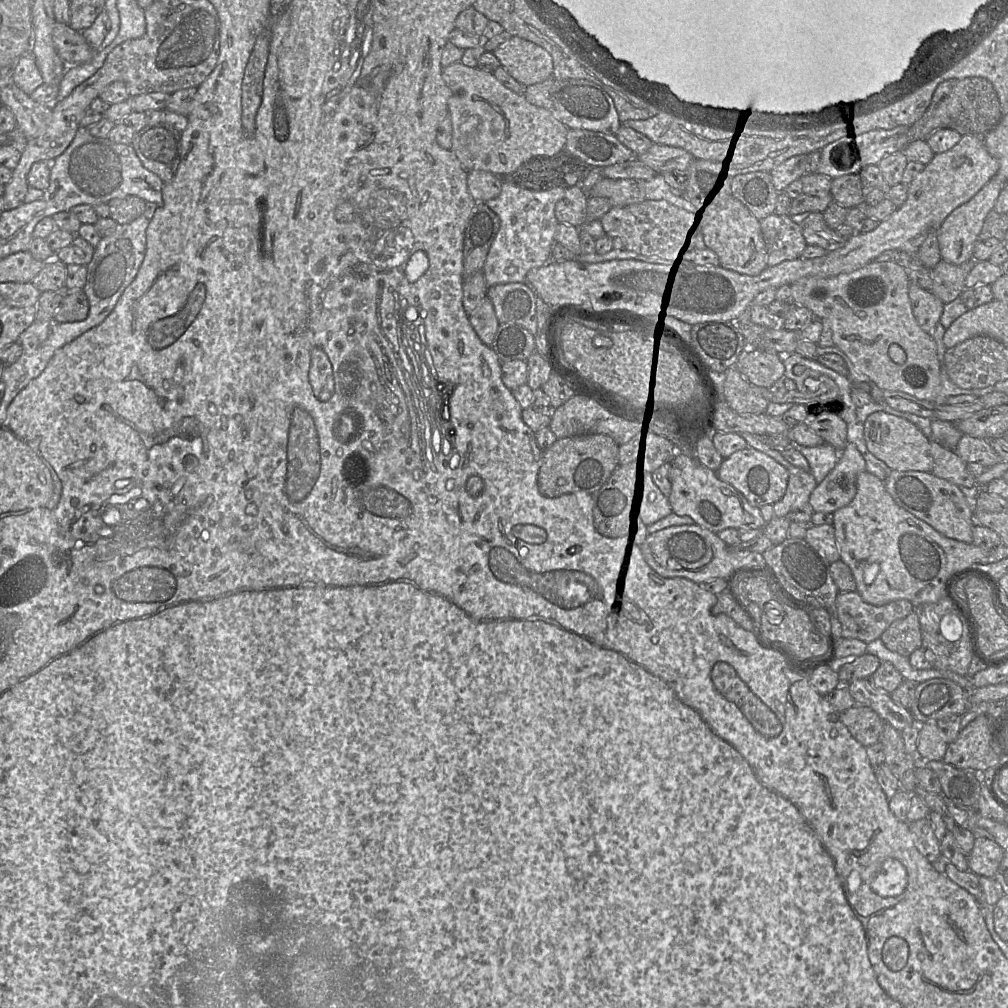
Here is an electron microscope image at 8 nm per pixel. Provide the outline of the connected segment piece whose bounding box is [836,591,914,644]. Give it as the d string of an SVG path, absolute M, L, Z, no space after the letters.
M857 591L839 592L836 608L842 637L859 639L867 644L879 639L894 621L914 611L912 603L905 599L874 606L865 602Z

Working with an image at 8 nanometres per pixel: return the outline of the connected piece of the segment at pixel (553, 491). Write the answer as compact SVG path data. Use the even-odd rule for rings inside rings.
M584 434L558 438L543 452L537 476L539 491L548 498L576 492L593 494L603 486L618 465L618 444L608 435Z

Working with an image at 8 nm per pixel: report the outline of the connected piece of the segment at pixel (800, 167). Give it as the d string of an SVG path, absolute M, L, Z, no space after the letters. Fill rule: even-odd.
M815 151L786 160L770 173L774 186L778 191L784 191L789 184L803 176L818 173L820 159L820 151Z

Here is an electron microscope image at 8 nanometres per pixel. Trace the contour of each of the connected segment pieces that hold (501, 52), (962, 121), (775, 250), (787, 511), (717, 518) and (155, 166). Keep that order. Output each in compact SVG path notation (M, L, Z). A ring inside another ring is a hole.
M511 37L493 53L500 61L500 66L524 87L541 83L553 75L551 55L528 40Z
M981 77L949 80L937 87L923 116L909 127L909 142L926 140L940 129L951 129L962 136L983 137L996 127L1002 117L998 95L988 80Z
M772 214L761 221L761 230L767 248L768 267L801 257L807 245L798 217Z
M791 464L788 484L784 496L773 504L774 517L785 517L790 523L801 522L811 525L812 507L809 497L818 484L811 472Z
M678 455L669 471L669 502L673 513L691 517L695 524L714 533L727 528L763 529L766 525L760 508L751 505L734 487L720 480L717 473L703 466L693 455Z
M165 122L147 124L142 130L136 132L132 146L143 166L156 174L164 184L174 177L180 162L181 134L173 126Z

